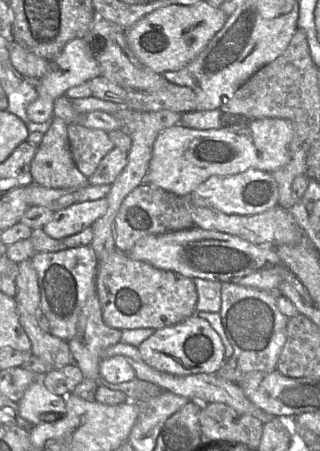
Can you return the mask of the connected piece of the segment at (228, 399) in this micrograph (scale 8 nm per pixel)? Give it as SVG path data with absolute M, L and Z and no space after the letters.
M118 342L115 345L112 345L106 348L101 353L101 359L107 359L114 356L122 356L124 357L130 365L134 368L136 373L136 378L140 380L145 380L148 382L152 382L163 390L170 391L172 393L185 396L191 400L196 400L202 404L209 403L224 403L231 406L233 409L238 411L239 413L249 414L257 419L259 419L263 424L271 421L274 415L271 415L261 408L257 407L253 404L245 395L243 389L238 385L238 383L230 382L222 377L220 377L217 373L198 373L191 375L173 375L167 372L162 372L153 367L149 366L141 357L141 354L138 350L138 347L132 346L129 344L124 344L122 342Z

